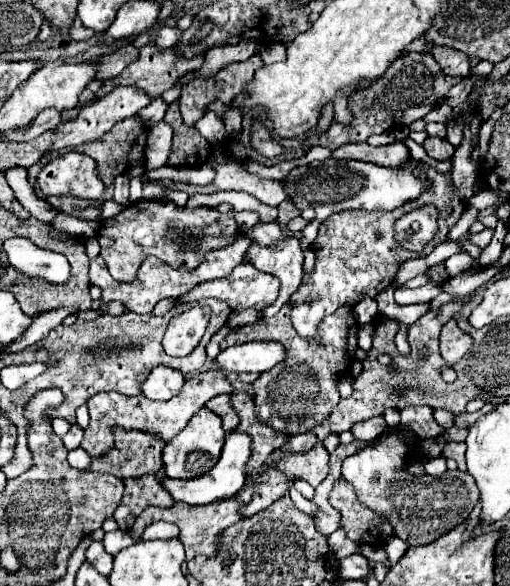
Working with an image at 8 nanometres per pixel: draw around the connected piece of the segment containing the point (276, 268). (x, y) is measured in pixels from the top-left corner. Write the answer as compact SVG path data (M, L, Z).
M292 237L276 247L250 245L248 257L254 267L280 279L281 287L276 301L263 311L264 317L273 317L298 289L298 283L302 283L304 251L300 247L300 241Z

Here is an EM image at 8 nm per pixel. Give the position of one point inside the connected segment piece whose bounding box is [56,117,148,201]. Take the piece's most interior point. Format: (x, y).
(129, 136)

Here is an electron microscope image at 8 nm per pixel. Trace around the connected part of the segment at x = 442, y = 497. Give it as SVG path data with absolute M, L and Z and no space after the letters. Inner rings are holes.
M401 426L389 428L372 447L360 449L342 463L342 475L350 485L354 485L358 501L362 501L368 509L374 509L378 517L386 517L386 521L394 525L394 535L410 547L436 541L440 535L466 521L478 503L478 485L470 473L446 471L440 477L416 477L400 469L414 438Z

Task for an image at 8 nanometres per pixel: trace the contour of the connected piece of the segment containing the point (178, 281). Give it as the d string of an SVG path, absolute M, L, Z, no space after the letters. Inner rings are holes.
M98 256L90 262L90 283L98 285L102 289L102 301L104 303L108 303L112 299L118 299L126 305L128 311L134 311L134 313L152 313L154 305L160 299L164 299L164 297L182 297L182 295L188 293L188 289L194 289L192 277L188 277L188 271L178 271L178 269L162 263L158 257L144 257L136 281L118 283L108 273L108 267L102 261L102 257Z

